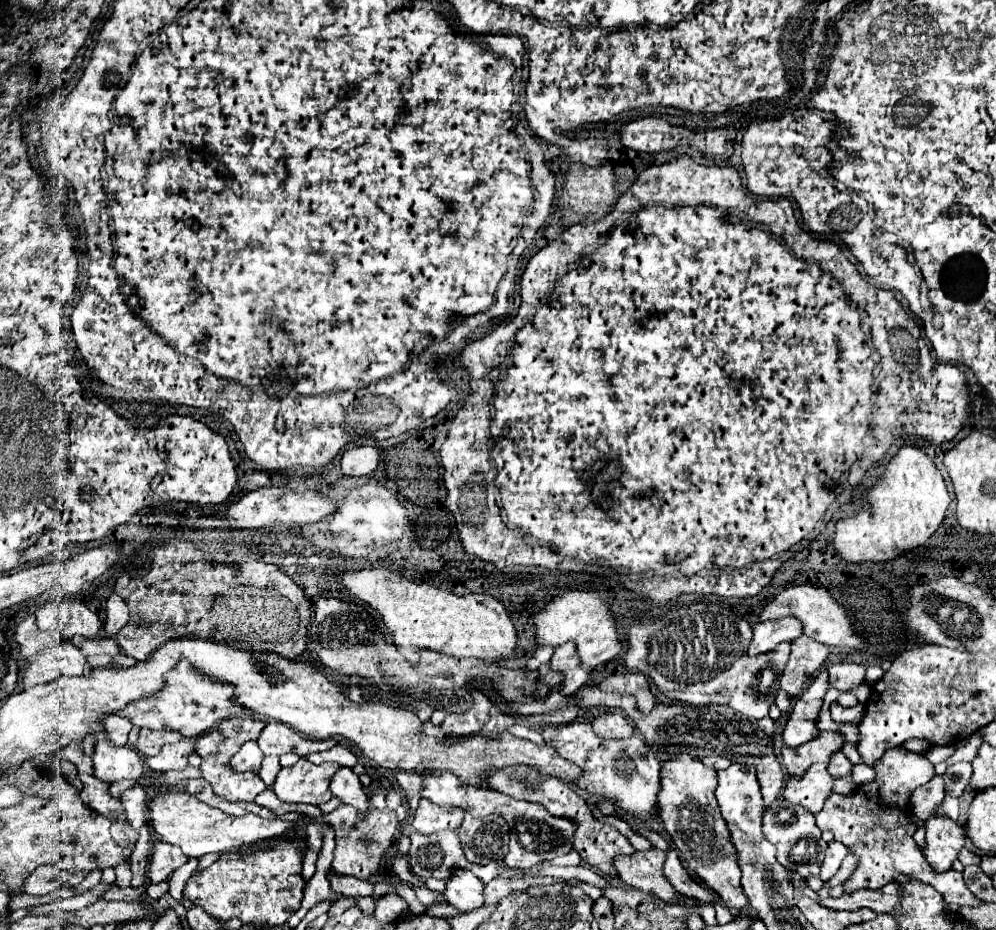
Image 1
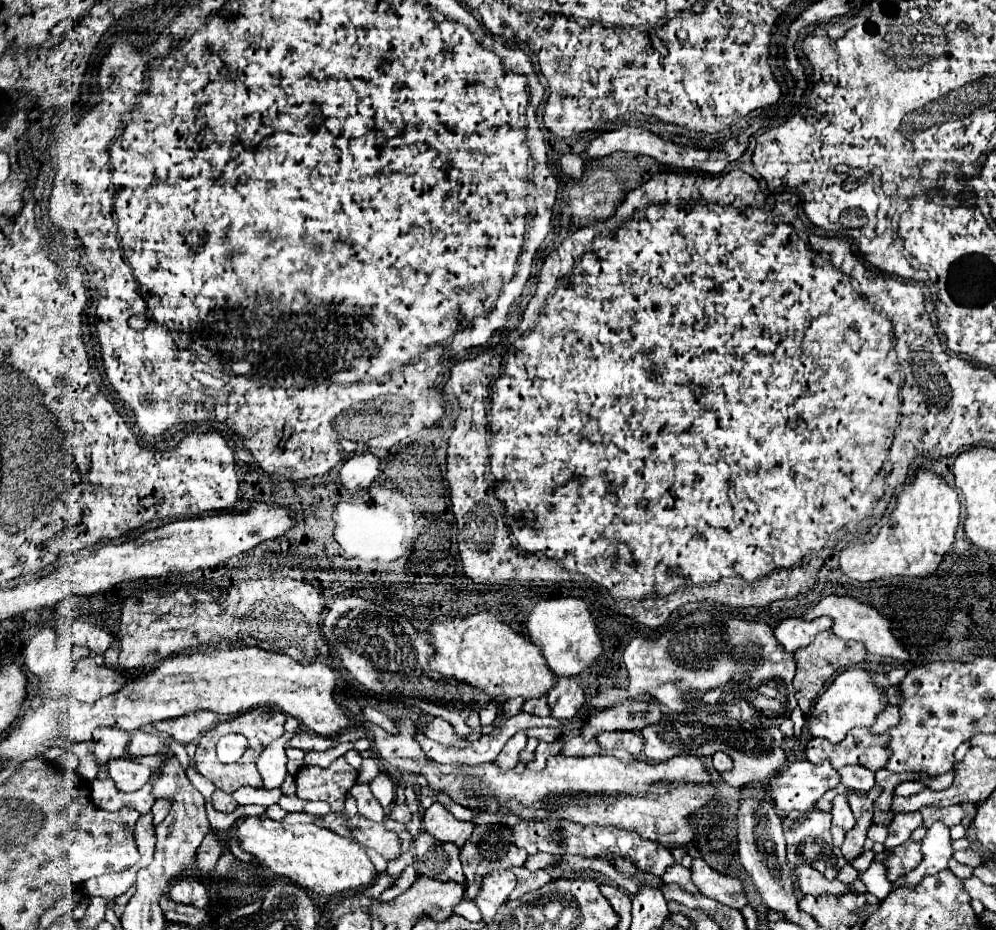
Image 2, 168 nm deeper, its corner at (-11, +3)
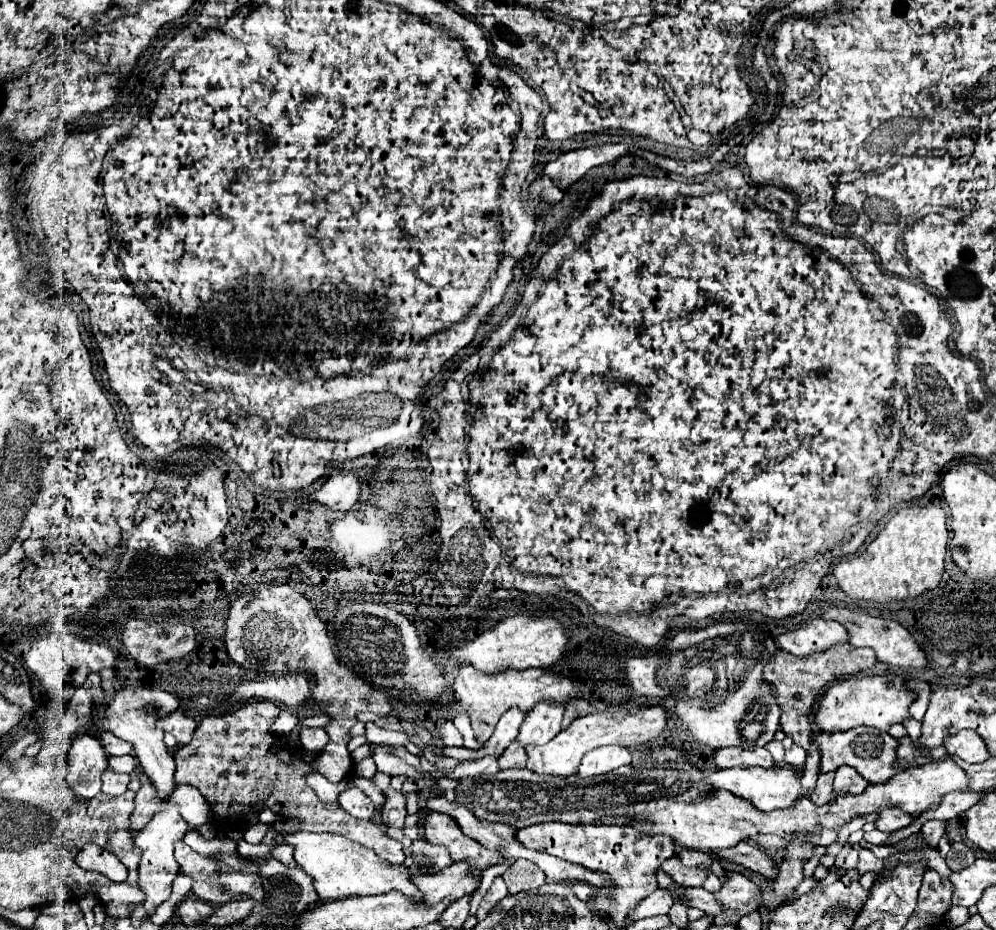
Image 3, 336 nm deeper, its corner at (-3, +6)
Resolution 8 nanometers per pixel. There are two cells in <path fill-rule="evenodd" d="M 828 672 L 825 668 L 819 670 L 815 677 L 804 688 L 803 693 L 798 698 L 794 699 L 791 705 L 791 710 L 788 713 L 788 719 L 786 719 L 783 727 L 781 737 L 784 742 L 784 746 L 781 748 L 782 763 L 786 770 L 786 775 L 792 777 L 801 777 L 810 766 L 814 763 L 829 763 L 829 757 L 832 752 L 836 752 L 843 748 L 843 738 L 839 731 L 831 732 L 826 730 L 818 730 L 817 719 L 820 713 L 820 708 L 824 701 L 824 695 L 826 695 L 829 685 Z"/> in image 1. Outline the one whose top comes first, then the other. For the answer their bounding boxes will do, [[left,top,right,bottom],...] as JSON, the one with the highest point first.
[[781,668,829,747],[780,730,843,778]]

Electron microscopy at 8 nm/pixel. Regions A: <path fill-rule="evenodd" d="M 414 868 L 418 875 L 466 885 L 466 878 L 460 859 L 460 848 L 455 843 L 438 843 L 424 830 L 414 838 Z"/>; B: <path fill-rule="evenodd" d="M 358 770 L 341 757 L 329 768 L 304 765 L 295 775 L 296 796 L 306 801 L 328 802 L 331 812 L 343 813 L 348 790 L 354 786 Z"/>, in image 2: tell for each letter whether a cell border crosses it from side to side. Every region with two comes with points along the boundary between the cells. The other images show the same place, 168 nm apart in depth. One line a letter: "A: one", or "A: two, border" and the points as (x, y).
A: one
B: one

